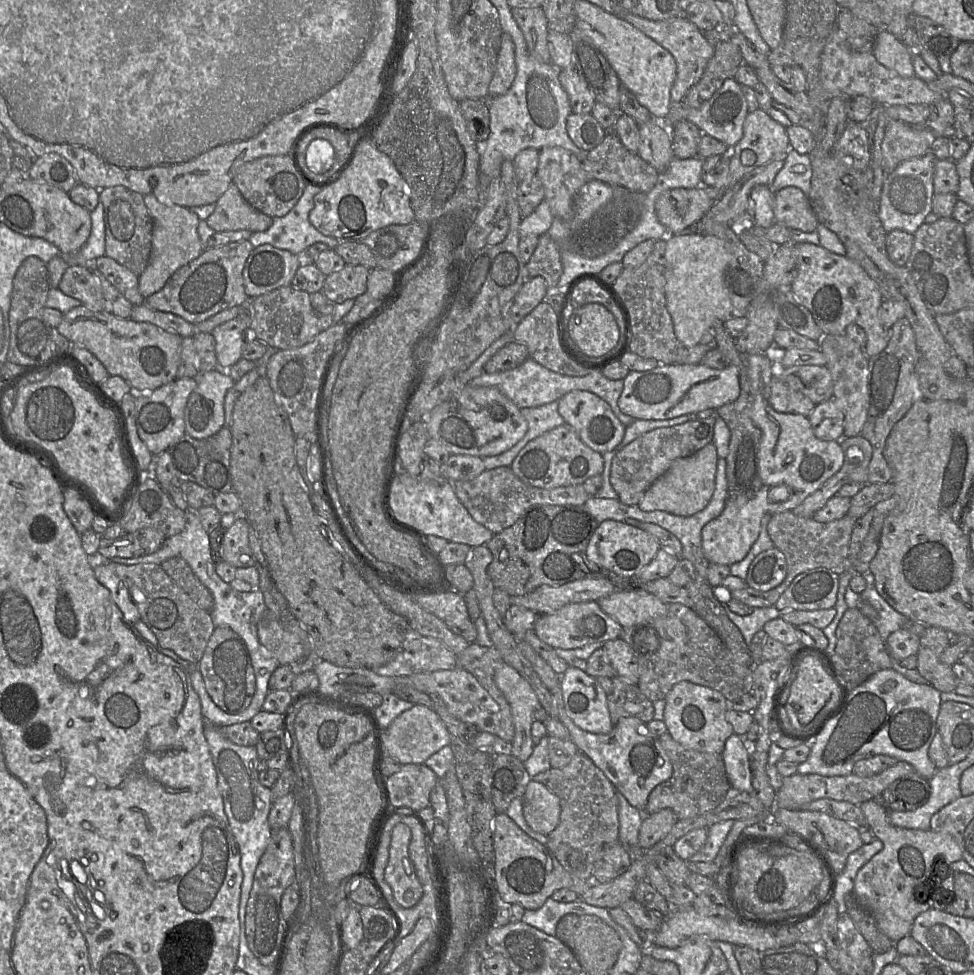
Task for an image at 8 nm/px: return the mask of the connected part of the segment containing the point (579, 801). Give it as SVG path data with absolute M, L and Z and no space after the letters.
M577 751L569 764L536 774L533 780L544 784L558 798L561 815L558 826L547 835L547 848L571 875L592 881L596 855L606 844L619 841L619 802L615 786L594 762Z

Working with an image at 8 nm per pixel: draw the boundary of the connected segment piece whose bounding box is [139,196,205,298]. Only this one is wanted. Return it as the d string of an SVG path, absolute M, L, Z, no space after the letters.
M144 196L144 203L154 223L151 255L145 270L139 275L139 291L147 298L160 291L179 268L199 257L205 247L198 235L200 218L191 209L161 203L153 196Z

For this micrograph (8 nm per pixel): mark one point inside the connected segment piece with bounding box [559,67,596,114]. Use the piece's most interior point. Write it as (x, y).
(581, 100)

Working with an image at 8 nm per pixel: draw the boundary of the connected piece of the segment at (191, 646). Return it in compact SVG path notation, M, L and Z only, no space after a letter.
M107 564L126 586L140 619L155 635L159 646L173 651L183 660L198 664L215 629L210 612L201 609L161 568L161 564Z

